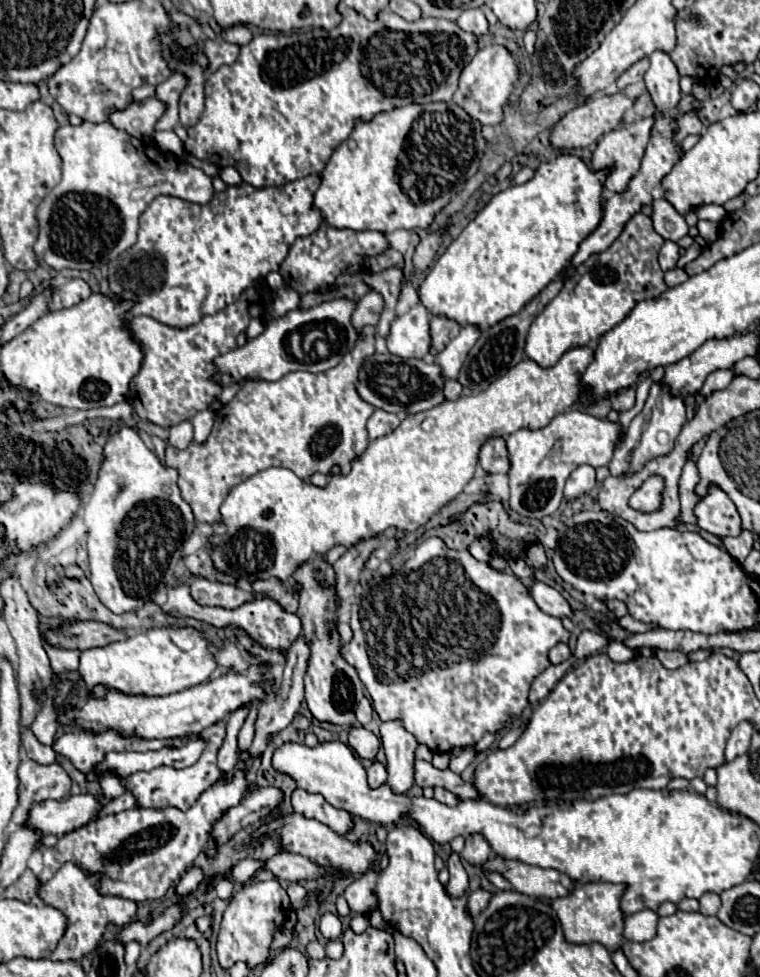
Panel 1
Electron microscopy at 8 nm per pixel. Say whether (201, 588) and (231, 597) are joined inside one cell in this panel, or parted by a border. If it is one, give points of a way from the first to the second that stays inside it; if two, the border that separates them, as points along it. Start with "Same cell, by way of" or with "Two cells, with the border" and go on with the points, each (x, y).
Same cell, by way of (216, 587)

